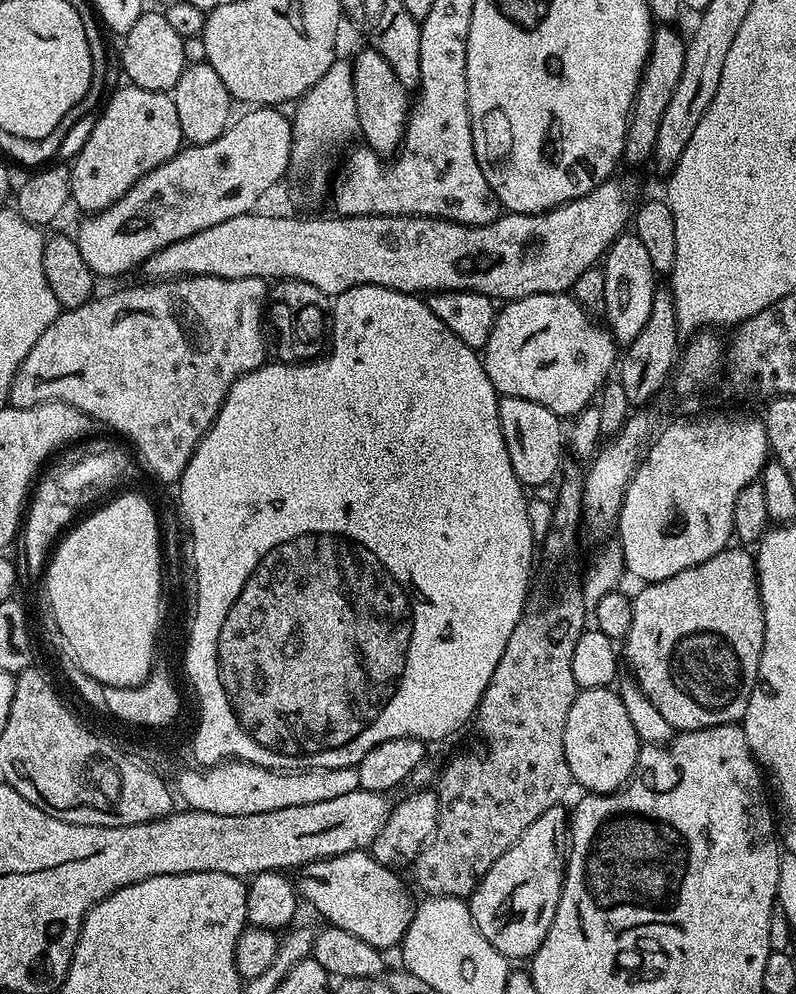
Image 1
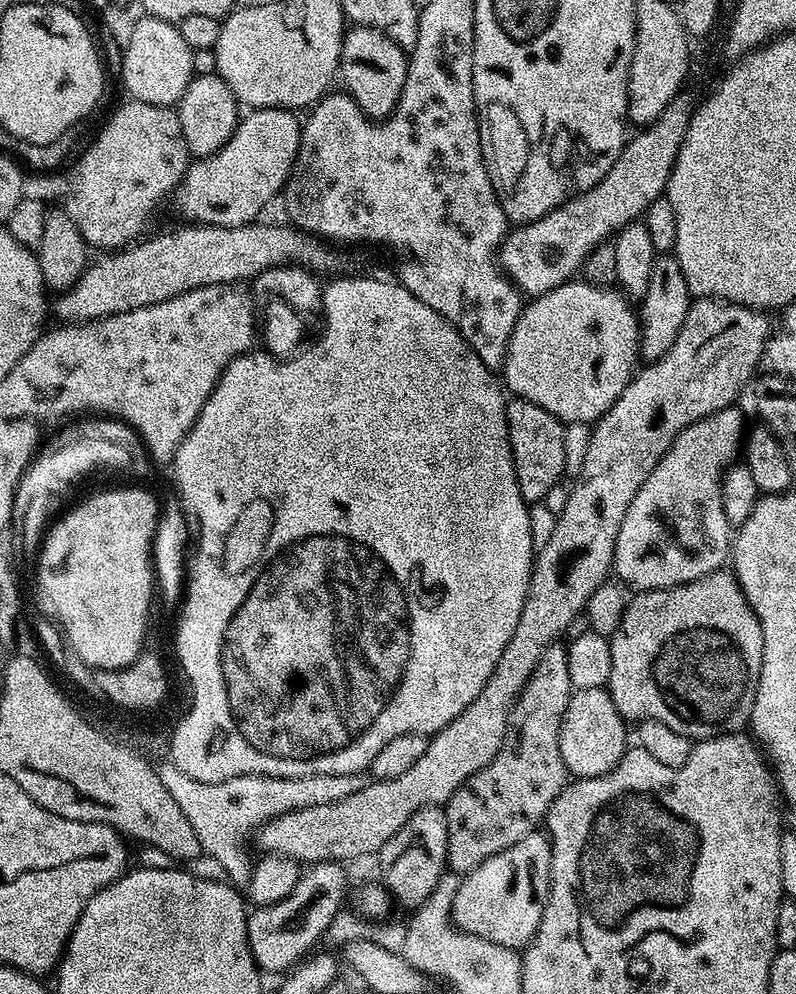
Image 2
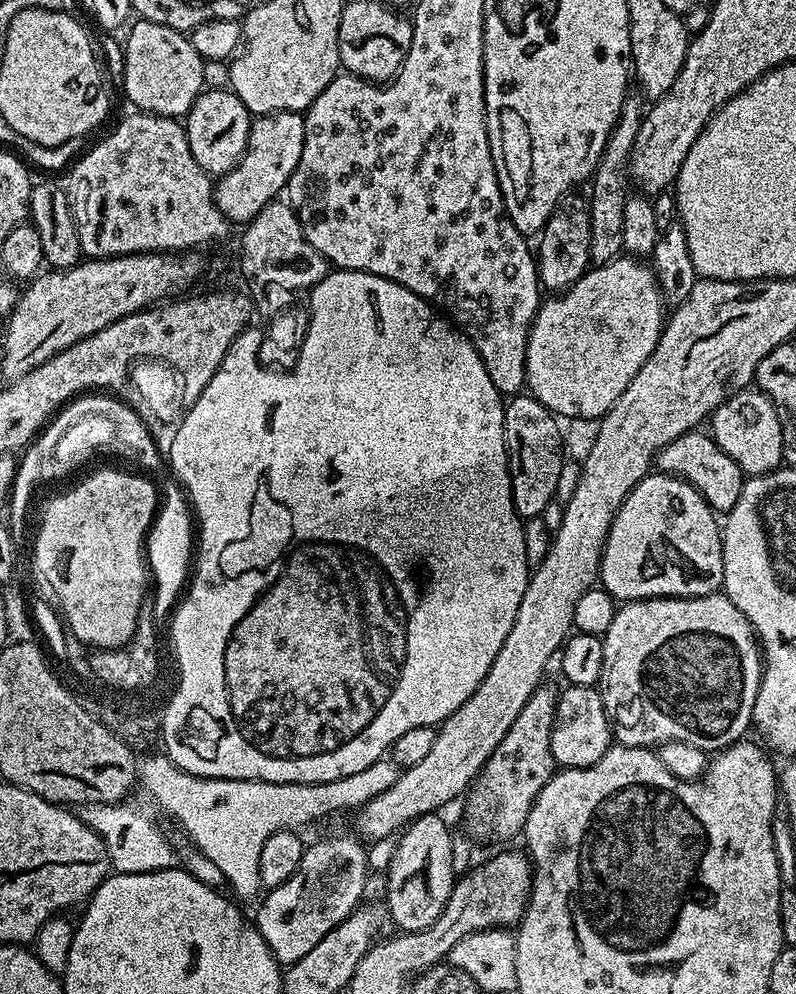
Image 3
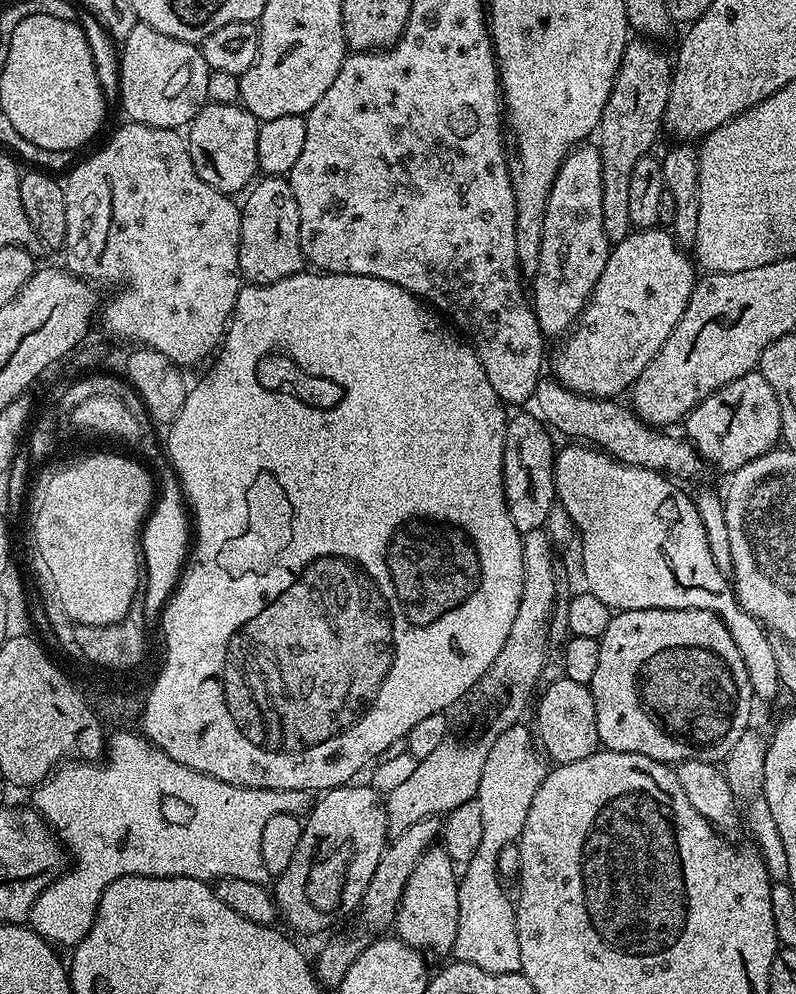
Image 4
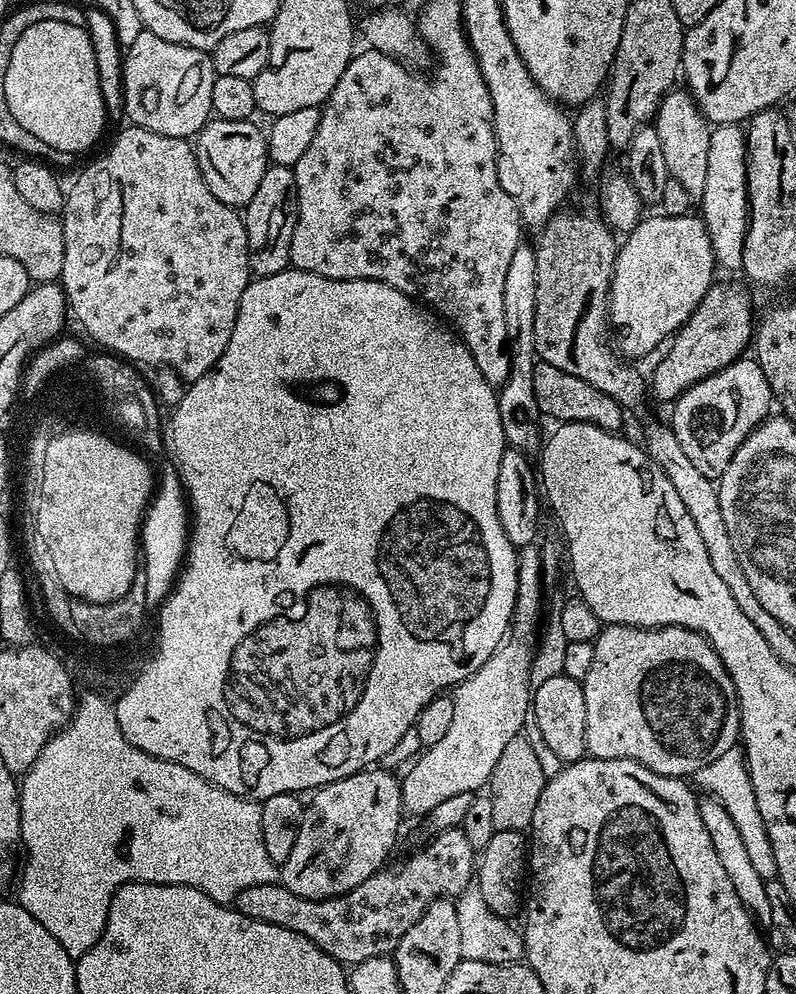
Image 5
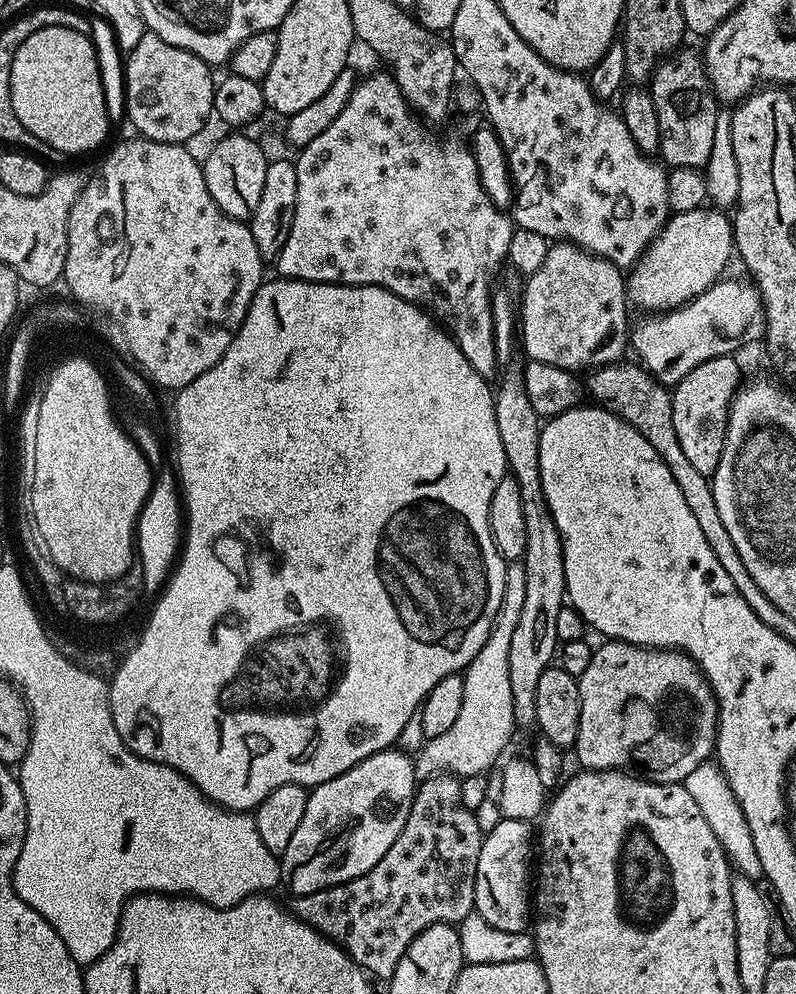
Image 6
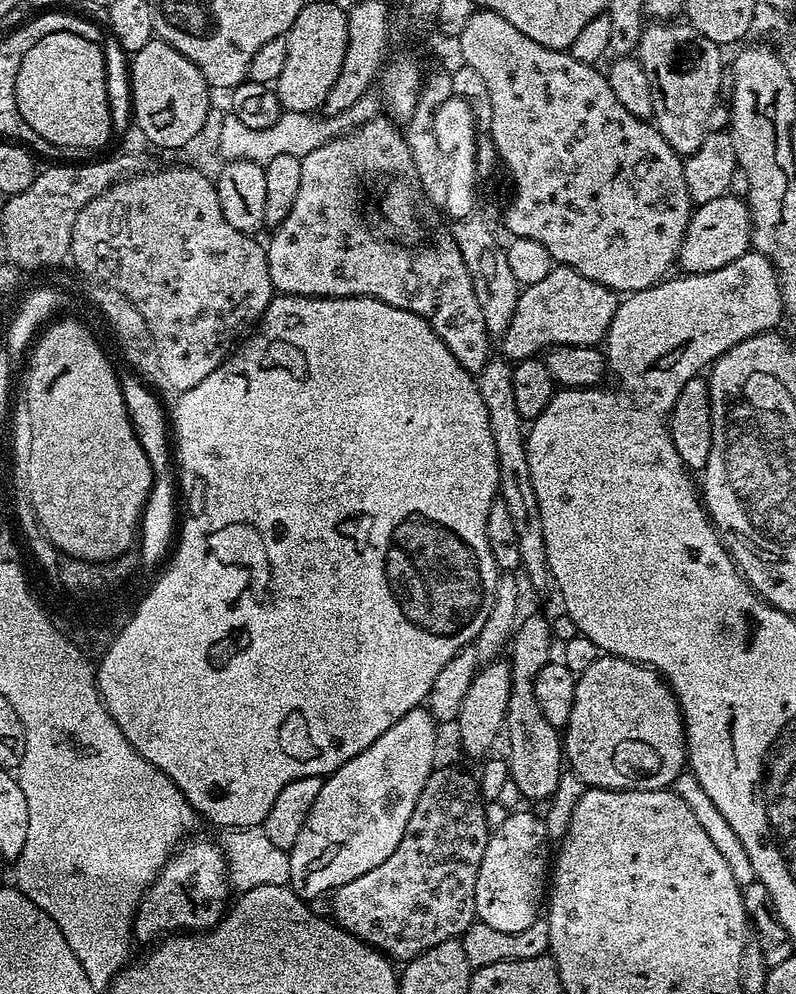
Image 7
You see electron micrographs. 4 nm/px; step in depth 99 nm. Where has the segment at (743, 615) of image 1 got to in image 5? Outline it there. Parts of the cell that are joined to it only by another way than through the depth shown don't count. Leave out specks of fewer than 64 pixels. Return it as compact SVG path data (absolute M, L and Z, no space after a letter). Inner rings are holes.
M609 624L601 627L594 641L594 663L583 680L586 694L586 746L587 755L594 760L633 760L654 774L688 778L702 766L714 762L726 750L737 747L740 740L740 703L734 690L734 682L722 662L722 658L714 650L712 643L702 633L682 626L666 626L665 628L635 628L621 624Z

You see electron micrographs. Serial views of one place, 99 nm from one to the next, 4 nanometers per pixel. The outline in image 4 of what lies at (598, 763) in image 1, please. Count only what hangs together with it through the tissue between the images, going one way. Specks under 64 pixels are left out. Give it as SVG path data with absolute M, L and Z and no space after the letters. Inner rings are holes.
M566 678L559 679L544 693L539 693L540 701L539 696L535 701L534 736L549 761L552 759L556 764L569 764L594 754L601 747L598 738L598 714L594 710L594 698L589 685L570 682Z

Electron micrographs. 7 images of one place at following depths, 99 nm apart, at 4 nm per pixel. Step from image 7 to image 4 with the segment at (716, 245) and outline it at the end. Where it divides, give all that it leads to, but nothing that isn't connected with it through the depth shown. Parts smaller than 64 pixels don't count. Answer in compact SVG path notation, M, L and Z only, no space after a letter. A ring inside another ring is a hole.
M657 226L655 228L641 228L629 232L625 240L615 244L611 251L609 251L606 270L602 270L602 278L598 278L598 282L594 286L594 290L588 299L588 305L585 306L583 312L580 313L578 323L567 333L566 339L563 341L565 344L557 350L556 372L554 372L555 379L566 385L570 390L580 392L583 396L616 398L621 395L619 392L627 393L632 385L635 384L637 378L642 374L642 370L646 370L650 358L654 358L654 354L658 354L658 350L662 350L662 342L666 342L666 338L670 338L670 330L674 330L674 326L678 326L678 318L682 318L682 314L690 302L690 294L694 290L697 279L698 272L694 267L693 257L676 243L671 231Z

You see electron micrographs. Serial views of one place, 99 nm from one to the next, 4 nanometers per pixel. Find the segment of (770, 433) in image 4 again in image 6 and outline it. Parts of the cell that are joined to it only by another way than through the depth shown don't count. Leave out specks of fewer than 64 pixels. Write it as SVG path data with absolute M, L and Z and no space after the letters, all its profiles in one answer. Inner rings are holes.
M732 354L710 358L694 366L694 370L690 370L690 374L686 374L686 378L679 380L671 389L674 434L678 434L678 442L694 470L709 478L716 473L724 449L724 439L728 433L728 411L742 387L740 364L736 359Z

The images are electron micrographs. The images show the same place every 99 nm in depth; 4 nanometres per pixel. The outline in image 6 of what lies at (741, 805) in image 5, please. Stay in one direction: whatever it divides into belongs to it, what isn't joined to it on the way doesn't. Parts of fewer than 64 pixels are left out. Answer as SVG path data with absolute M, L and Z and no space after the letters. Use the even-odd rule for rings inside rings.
M715 762L700 764L698 770L690 770L690 774L686 774L682 783L686 790L690 790L690 798L694 798L698 810L702 810L702 818L710 822L710 830L714 830L714 838L718 838L718 842L724 847L729 865L739 875L759 881L764 871L762 861L758 858L758 849L754 847L750 826L746 826L746 814L742 814L742 806L738 798L734 798L720 765Z

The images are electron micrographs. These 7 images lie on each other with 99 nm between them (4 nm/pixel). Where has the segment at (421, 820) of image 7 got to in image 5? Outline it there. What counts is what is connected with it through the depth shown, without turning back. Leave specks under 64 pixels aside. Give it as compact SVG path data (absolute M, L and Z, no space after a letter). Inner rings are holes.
M452 829L433 835L428 844L418 849L414 854L410 855L404 862L391 866L385 866L376 872L370 878L366 878L366 882L358 882L358 886L354 886L354 890L350 890L341 896L331 896L325 900L307 900L298 894L294 894L289 888L284 887L283 884L277 882L275 884L263 884L262 886L250 886L246 890L242 890L236 895L234 907L236 911L246 914L246 918L254 918L258 922L270 922L270 926L282 926L286 930L294 930L298 934L302 934L306 938L310 938L310 942L314 942L314 946L318 946L326 954L330 954L330 958L334 958L345 966L355 966L366 962L366 958L378 958L379 956L392 956L395 953L398 942L402 942L402 936L410 930L410 926L414 924L428 909L429 905L436 899L442 898L455 898L465 891L473 881L476 872L476 850L471 846L464 831L459 829Z

